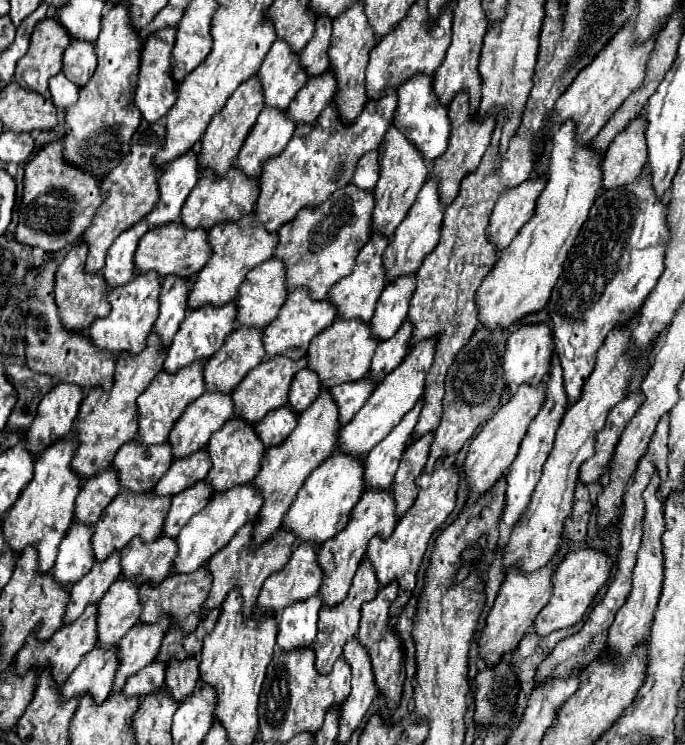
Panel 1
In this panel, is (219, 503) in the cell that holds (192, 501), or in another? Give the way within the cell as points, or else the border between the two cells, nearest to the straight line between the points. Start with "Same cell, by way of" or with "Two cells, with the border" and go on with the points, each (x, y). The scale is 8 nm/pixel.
Two cells, with the border (176, 538), (182, 531), (182, 528), (188, 524), (190, 518), (206, 507), (214, 492)

